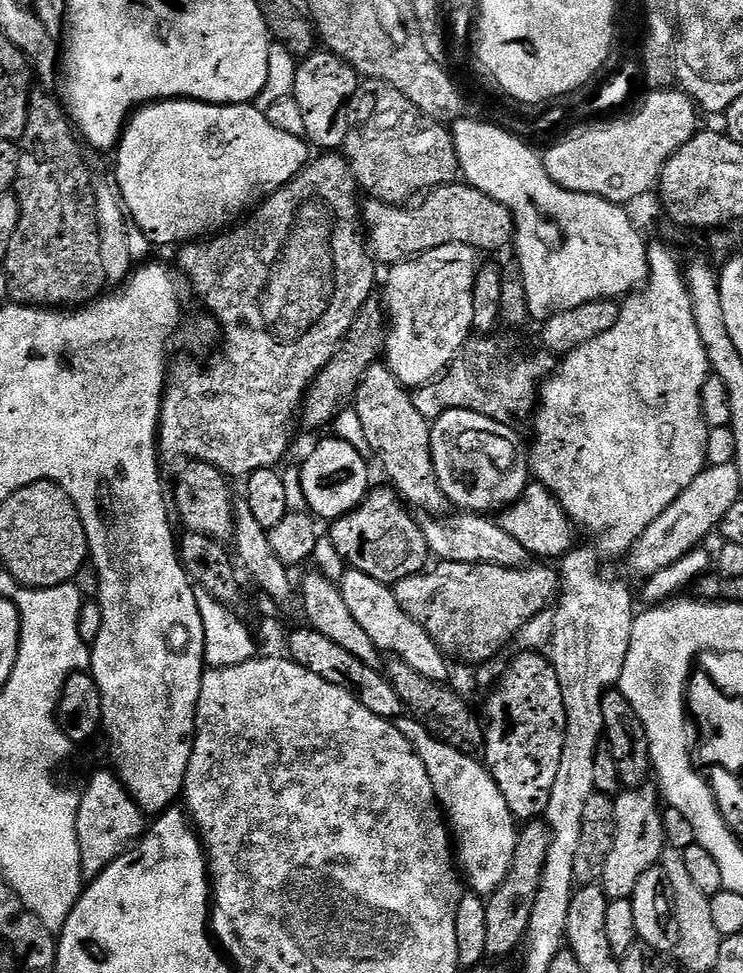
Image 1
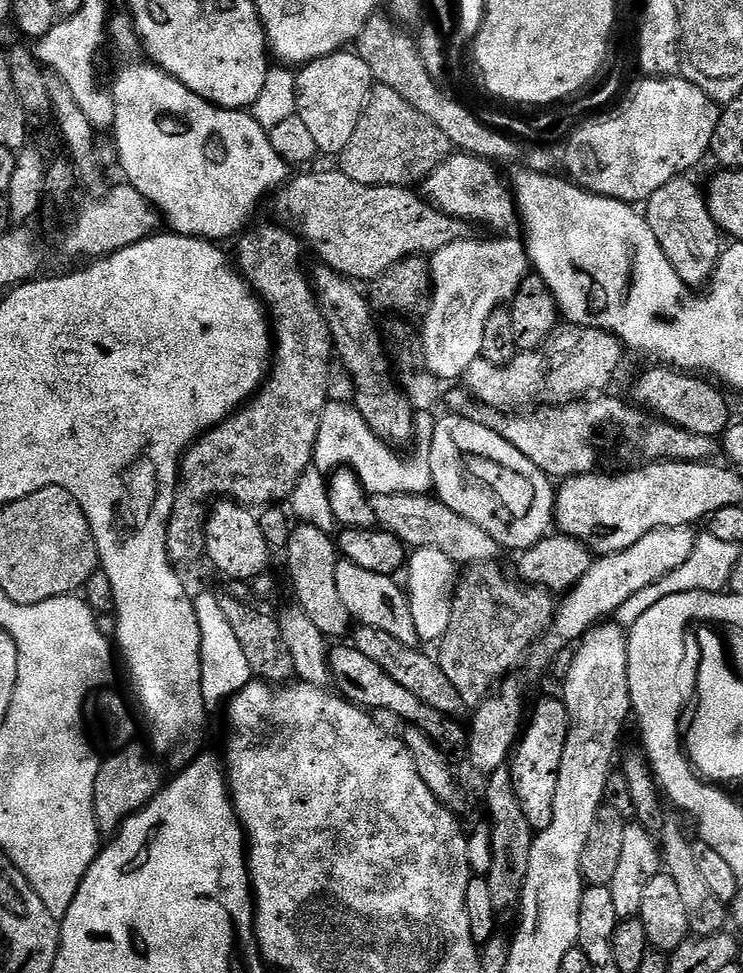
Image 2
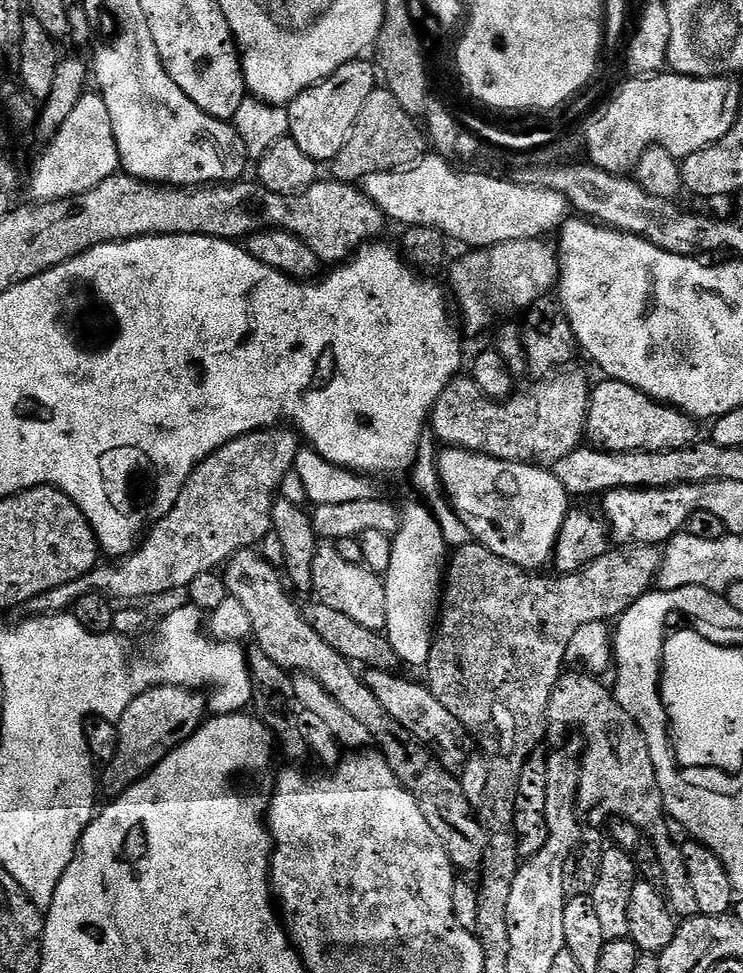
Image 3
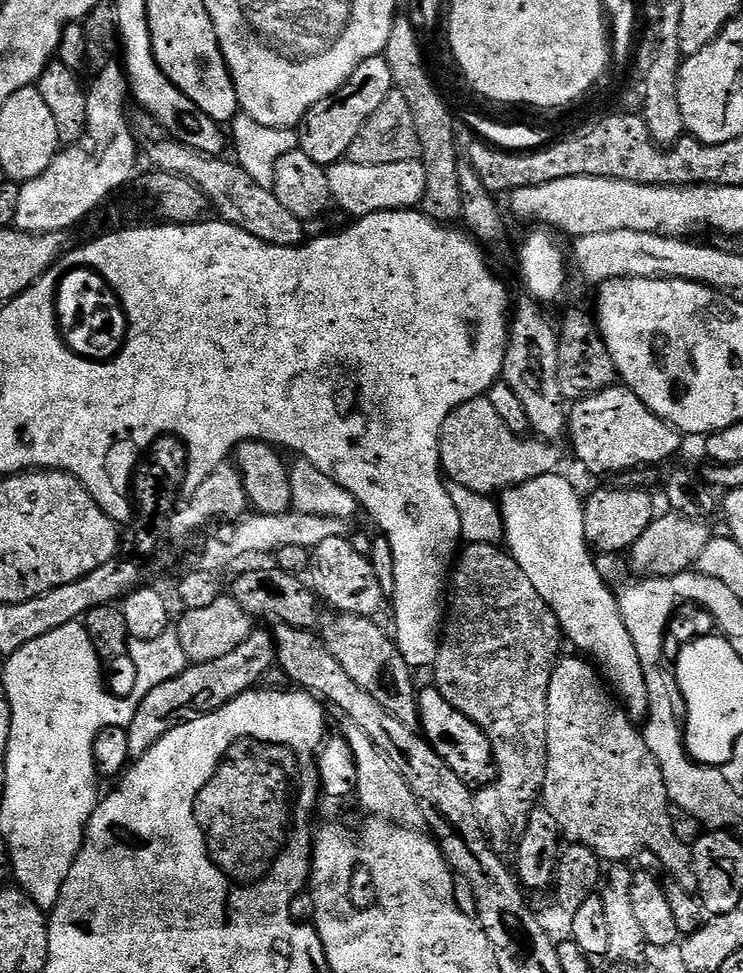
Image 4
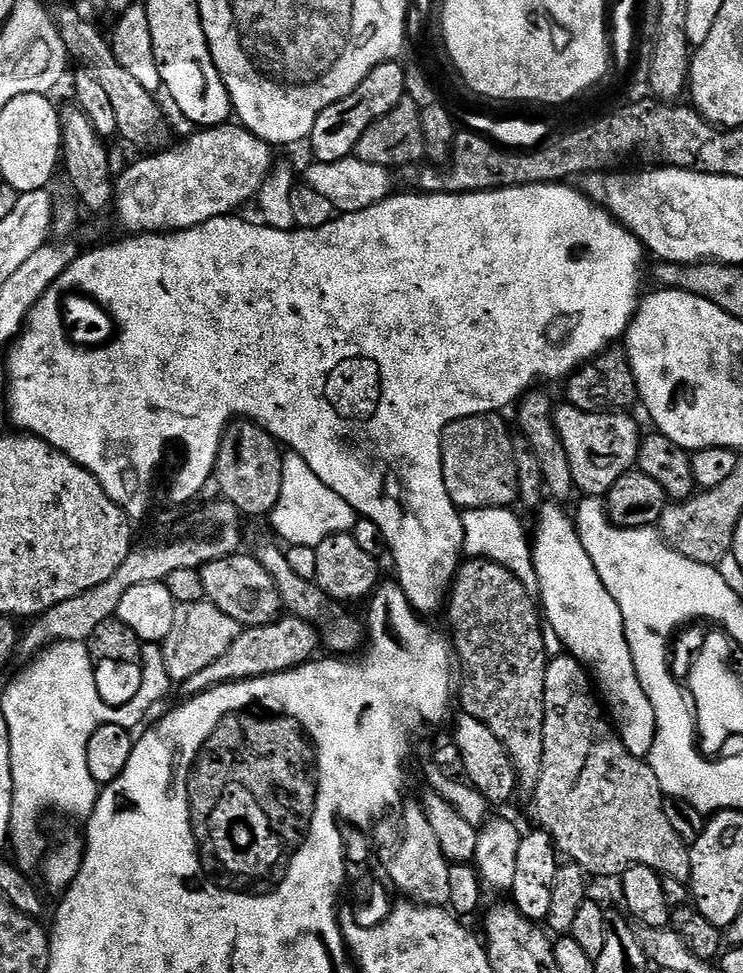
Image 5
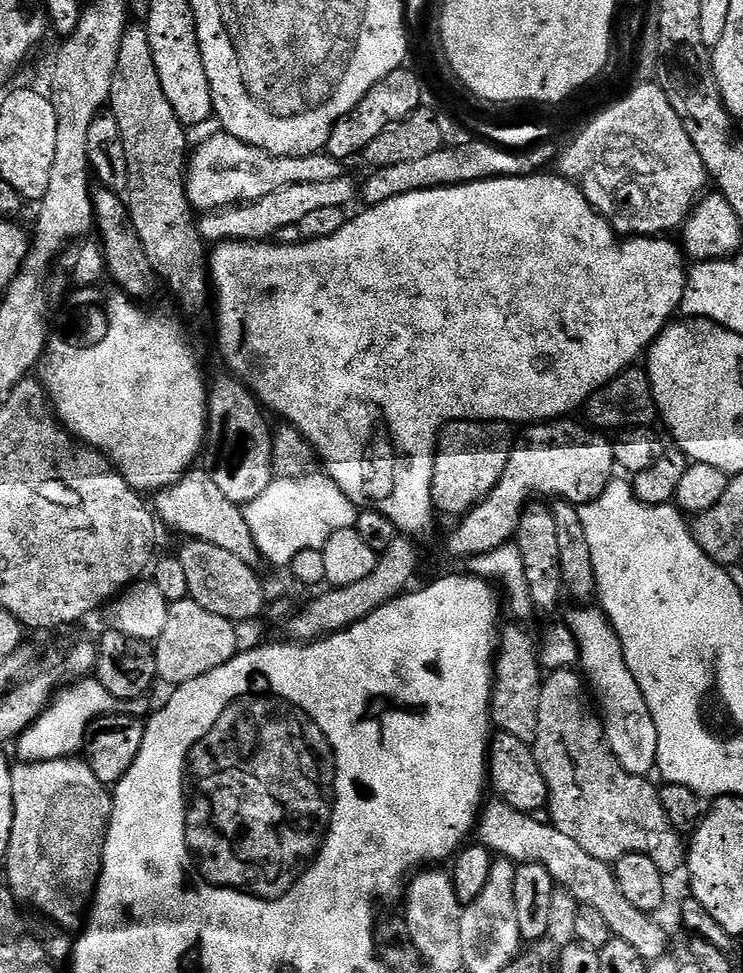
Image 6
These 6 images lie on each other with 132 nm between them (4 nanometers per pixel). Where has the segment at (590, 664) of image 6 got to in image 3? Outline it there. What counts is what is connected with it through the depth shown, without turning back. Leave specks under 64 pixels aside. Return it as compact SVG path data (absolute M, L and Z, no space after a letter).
M445 447L438 456L442 487L469 533L484 544L498 558L506 558L519 568L540 570L544 563L553 559L556 539L562 530L562 522L570 511L570 497L555 471L537 466L532 462L500 460L482 452L471 452L468 448Z

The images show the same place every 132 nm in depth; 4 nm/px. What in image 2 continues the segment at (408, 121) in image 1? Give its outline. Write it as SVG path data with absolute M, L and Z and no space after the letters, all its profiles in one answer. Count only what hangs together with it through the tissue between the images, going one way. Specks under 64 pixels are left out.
M373 83L368 91L358 126L354 126L354 138L339 153L342 171L346 178L362 182L366 186L390 186L406 188L423 182L453 151L452 143L406 98L402 98L390 86Z

